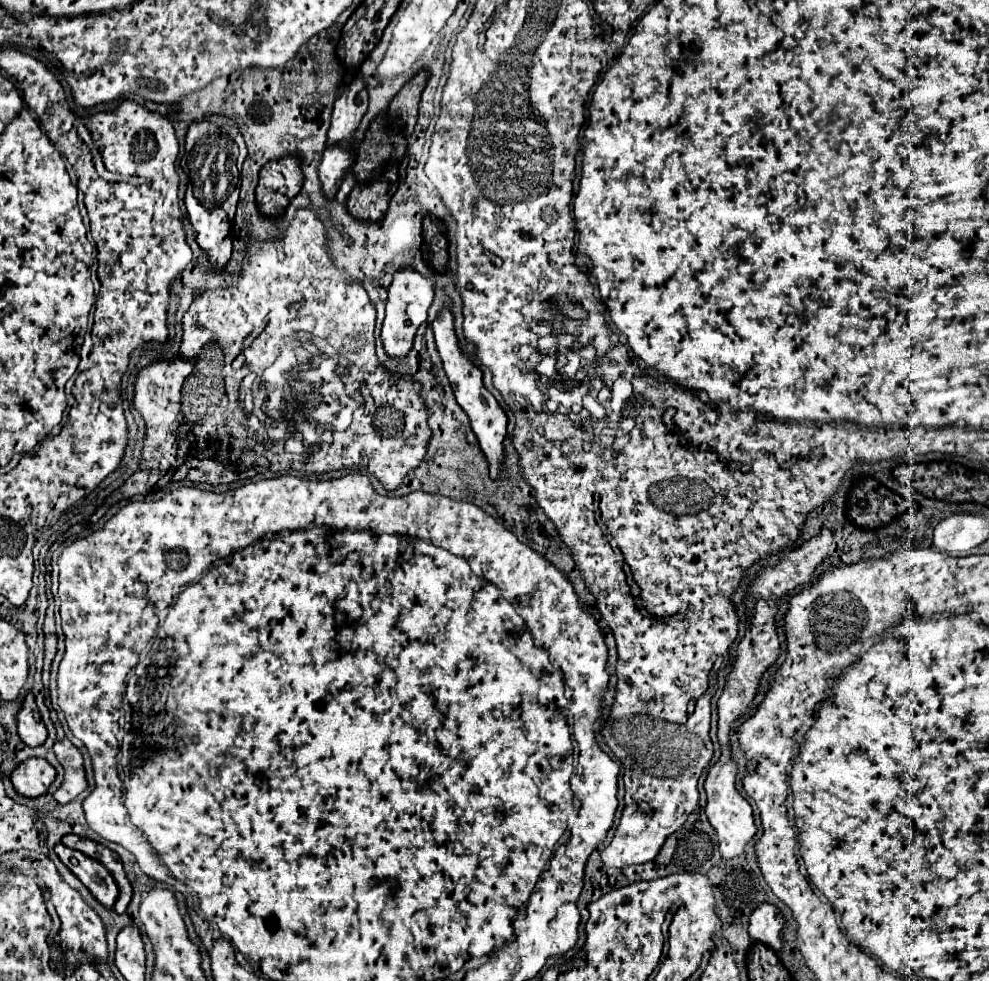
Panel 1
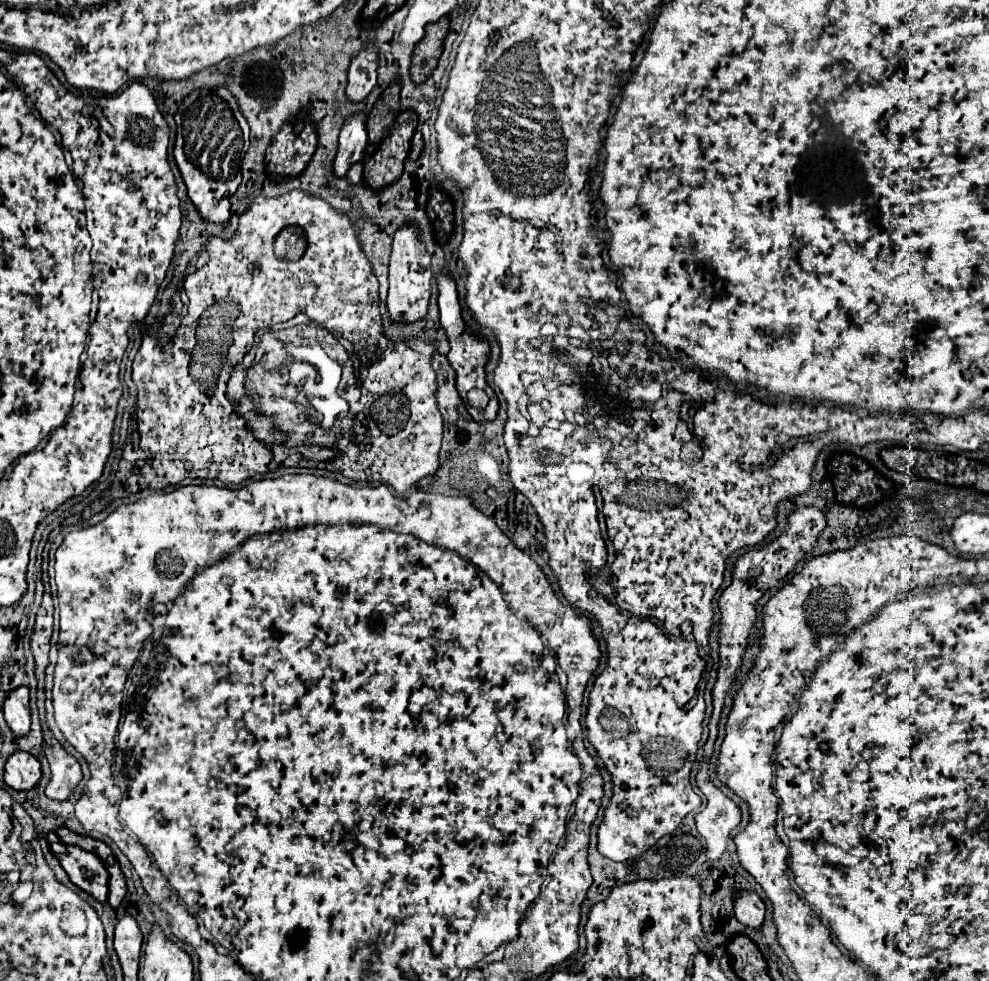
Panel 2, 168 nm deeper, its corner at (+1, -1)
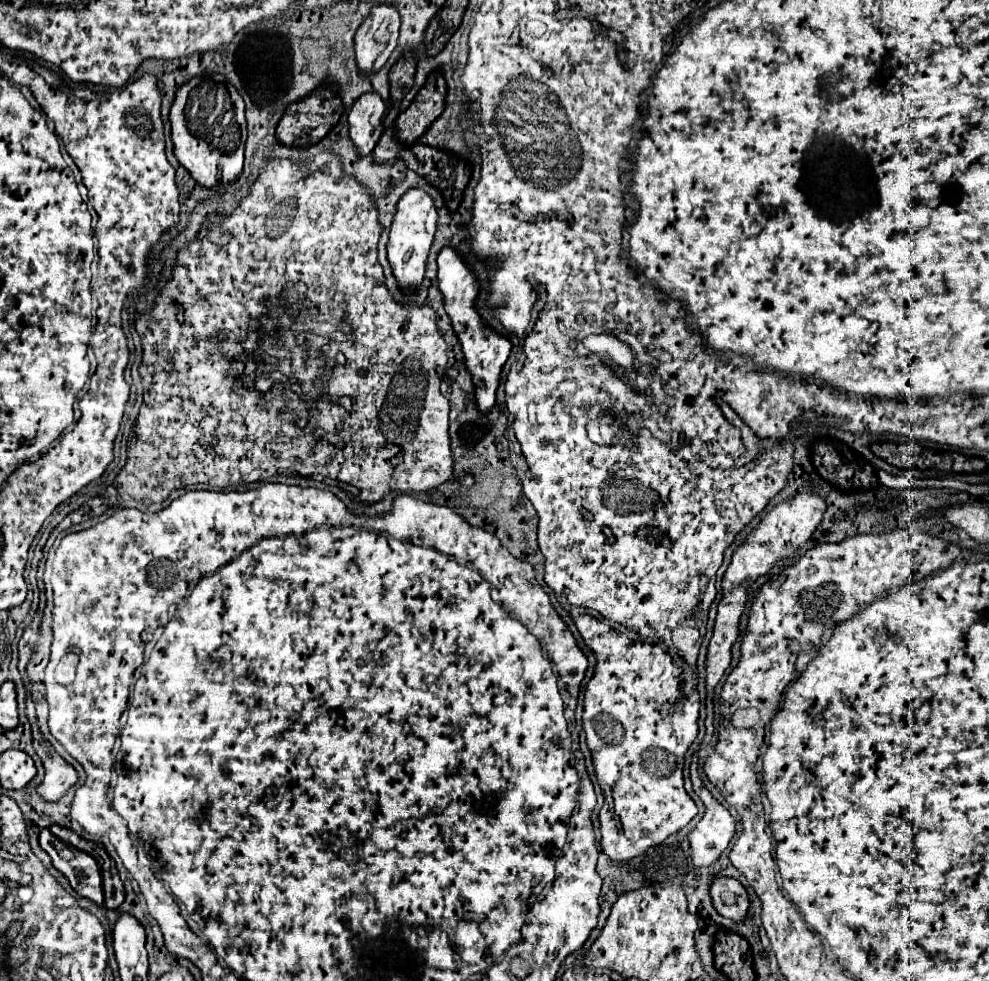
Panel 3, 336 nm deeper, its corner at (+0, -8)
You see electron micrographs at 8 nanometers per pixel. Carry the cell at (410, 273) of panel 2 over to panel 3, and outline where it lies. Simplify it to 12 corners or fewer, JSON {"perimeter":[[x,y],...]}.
{"perimeter":[[429,193],[397,203],[387,253],[403,291],[423,281],[437,229]]}

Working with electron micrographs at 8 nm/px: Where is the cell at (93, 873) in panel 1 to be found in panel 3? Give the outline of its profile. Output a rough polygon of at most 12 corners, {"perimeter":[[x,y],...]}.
{"perimeter":[[49,829],[39,843],[81,897],[103,903],[101,871],[91,855]]}

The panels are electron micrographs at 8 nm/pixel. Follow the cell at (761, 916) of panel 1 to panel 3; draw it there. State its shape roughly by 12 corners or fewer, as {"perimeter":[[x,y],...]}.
{"perimeter":[[731,877],[713,879],[709,895],[719,915],[747,915],[745,887]]}

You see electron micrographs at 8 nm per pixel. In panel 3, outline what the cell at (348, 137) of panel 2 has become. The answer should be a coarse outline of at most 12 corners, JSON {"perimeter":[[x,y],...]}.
{"perimeter":[[379,93],[361,95],[349,111],[359,155],[383,133],[387,105]]}

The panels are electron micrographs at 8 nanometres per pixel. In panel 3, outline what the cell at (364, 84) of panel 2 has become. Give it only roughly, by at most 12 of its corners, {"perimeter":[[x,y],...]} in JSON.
{"perimeter":[[375,5],[355,35],[357,67],[379,71],[397,47],[395,5]]}

